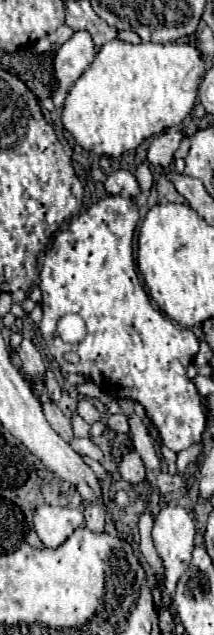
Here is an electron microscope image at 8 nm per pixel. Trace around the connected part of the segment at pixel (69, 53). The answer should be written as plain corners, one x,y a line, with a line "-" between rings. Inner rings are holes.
86,30
74,32
74,36
60,46
60,50
56,52
56,58
54,58
58,90
54,92
52,100
54,100
56,108
64,106
64,98
66,98
68,90
84,74
84,70
92,64
96,54
98,54
98,48
92,42
90,32
86,32

